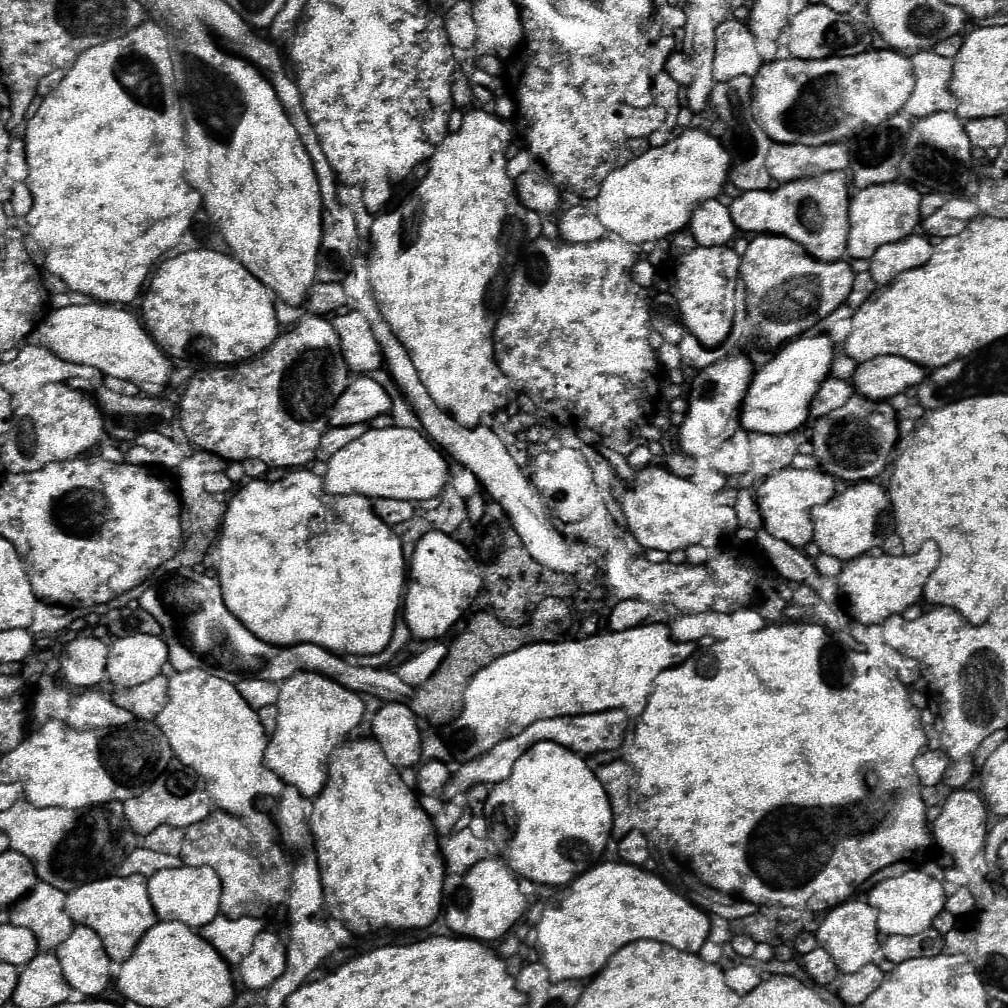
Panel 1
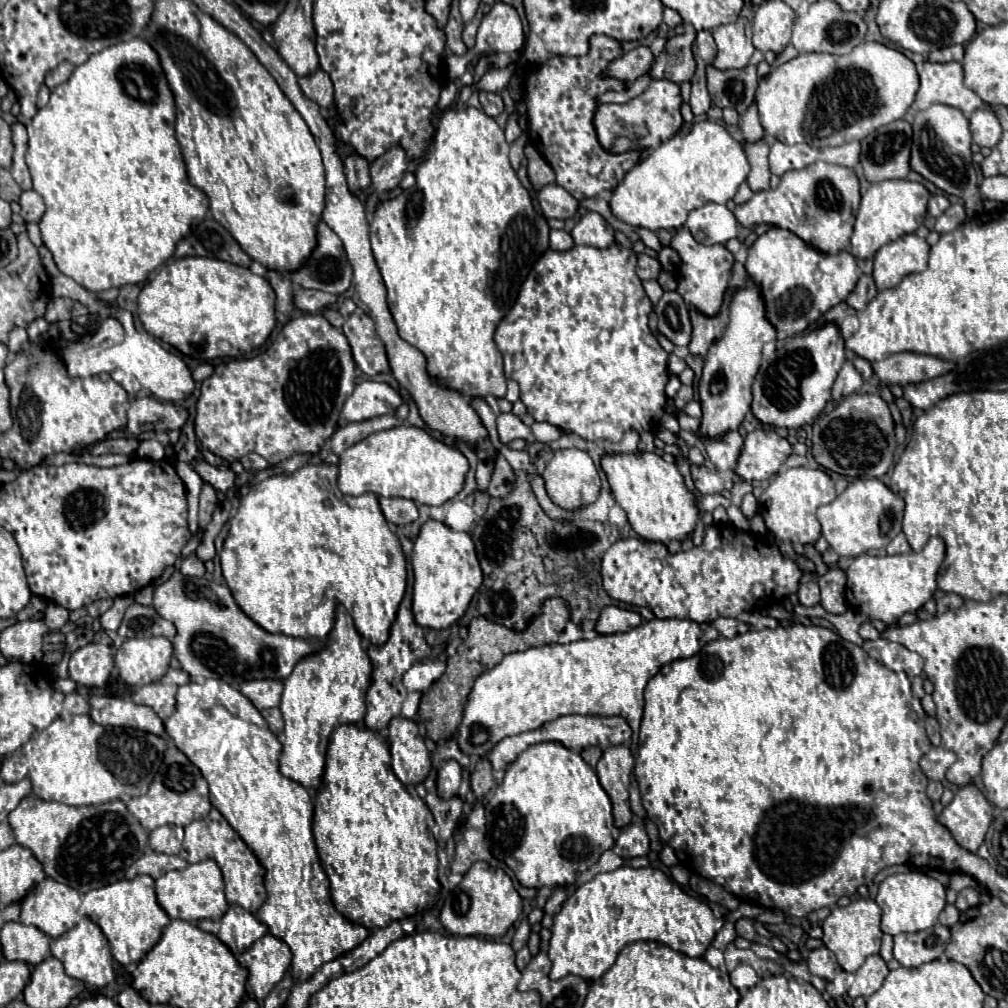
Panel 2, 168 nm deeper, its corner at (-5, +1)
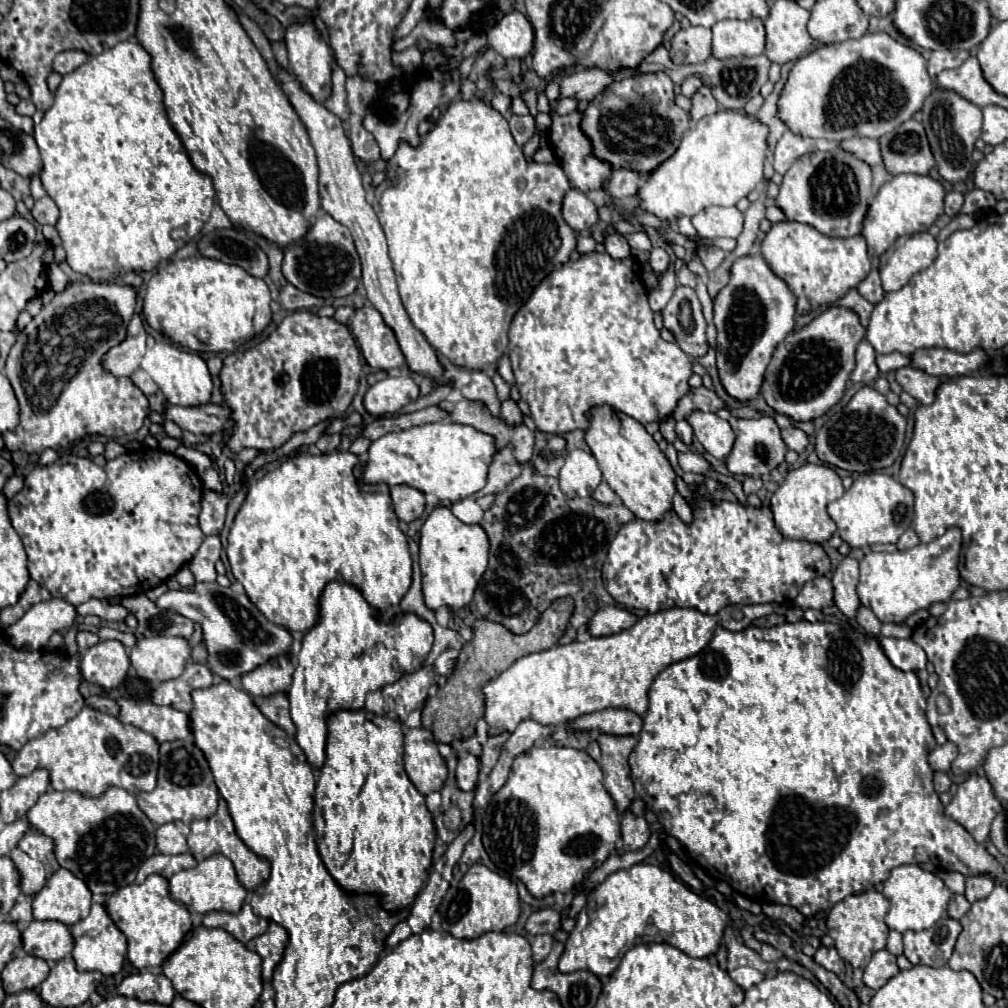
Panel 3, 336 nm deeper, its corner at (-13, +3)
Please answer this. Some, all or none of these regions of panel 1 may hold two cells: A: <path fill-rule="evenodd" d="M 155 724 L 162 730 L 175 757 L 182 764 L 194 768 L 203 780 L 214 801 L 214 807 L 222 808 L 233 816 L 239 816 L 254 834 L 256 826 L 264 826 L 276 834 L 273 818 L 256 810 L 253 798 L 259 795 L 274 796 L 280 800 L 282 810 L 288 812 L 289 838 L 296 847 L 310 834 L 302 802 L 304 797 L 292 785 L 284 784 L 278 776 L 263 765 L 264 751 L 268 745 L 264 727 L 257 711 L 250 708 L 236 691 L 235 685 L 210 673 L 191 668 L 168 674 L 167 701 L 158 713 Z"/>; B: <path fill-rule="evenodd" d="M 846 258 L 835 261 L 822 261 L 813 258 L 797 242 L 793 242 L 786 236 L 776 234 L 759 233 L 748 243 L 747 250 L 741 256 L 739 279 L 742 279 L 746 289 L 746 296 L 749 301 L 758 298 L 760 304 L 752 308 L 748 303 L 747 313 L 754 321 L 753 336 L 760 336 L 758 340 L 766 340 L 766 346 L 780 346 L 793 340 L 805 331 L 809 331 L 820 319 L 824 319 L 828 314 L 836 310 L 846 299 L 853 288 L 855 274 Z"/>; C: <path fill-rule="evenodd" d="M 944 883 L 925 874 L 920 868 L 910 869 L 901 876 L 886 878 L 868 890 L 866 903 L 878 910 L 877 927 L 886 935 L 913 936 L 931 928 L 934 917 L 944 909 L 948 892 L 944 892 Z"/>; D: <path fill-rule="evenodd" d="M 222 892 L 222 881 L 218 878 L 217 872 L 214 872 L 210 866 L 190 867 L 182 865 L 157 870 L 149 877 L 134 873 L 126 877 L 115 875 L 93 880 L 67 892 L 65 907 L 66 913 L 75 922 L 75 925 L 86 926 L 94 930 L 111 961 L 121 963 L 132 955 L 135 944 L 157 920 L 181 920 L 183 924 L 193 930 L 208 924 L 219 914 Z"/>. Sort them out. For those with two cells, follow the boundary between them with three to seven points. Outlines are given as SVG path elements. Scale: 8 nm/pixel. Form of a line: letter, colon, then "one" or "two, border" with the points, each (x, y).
A: one
B: one
C: one
D: two, border (147, 877), (146, 895), (153, 914), (157, 919)

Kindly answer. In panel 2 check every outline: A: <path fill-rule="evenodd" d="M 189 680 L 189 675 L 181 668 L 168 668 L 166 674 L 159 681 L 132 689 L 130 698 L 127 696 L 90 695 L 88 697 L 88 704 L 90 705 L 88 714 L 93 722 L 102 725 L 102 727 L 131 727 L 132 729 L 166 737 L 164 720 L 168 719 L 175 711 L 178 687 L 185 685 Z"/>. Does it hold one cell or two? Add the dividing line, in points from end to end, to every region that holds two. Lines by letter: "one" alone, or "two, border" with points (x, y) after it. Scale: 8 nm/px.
A: two, border (129, 698), (138, 704), (146, 704), (163, 720)

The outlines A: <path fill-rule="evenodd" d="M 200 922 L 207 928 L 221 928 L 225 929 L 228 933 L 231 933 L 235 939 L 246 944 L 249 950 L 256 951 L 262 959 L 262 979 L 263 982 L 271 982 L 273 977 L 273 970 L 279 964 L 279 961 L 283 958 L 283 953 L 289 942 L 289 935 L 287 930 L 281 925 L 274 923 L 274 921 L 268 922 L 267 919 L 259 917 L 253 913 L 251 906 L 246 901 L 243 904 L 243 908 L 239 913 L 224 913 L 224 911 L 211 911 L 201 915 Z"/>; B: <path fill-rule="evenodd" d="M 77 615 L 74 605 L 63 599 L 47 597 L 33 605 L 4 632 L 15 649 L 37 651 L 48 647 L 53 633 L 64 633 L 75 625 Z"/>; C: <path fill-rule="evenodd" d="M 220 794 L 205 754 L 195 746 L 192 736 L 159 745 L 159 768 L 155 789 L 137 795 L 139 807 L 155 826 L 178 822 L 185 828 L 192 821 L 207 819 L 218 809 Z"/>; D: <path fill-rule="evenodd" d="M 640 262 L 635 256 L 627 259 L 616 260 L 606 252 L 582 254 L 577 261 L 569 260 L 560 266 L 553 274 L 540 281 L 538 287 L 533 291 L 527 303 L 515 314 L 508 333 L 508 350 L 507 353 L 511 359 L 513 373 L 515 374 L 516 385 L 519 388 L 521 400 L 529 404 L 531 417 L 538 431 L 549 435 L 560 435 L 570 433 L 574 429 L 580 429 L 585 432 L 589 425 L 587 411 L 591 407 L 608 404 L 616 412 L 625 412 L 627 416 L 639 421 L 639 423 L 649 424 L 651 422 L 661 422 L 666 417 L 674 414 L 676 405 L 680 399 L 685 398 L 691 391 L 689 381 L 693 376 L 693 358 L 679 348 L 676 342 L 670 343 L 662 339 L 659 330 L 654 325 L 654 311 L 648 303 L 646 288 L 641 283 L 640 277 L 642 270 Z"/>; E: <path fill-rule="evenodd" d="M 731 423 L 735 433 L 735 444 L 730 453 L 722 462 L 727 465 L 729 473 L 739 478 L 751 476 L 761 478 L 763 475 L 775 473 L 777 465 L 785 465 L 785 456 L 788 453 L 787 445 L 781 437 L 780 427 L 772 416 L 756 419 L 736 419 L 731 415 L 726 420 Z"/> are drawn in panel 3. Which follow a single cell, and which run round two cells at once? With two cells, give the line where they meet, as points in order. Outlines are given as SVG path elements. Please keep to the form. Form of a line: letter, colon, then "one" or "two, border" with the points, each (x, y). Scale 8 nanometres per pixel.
A: two, border (268, 922), (267, 928), (261, 934), (254, 936), (245, 943)
B: one
C: one
D: one
E: one

